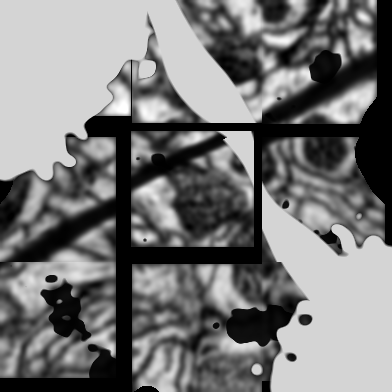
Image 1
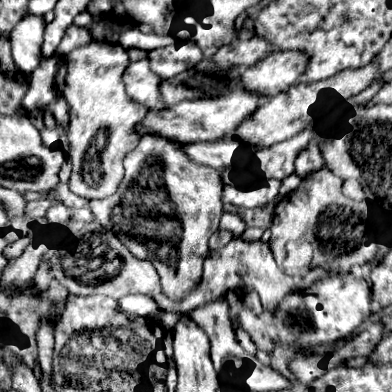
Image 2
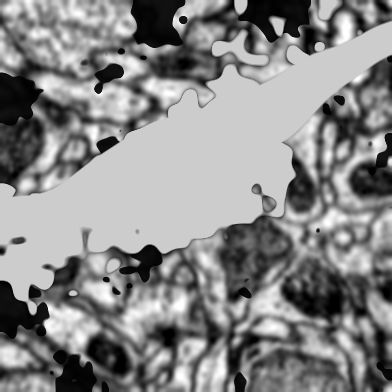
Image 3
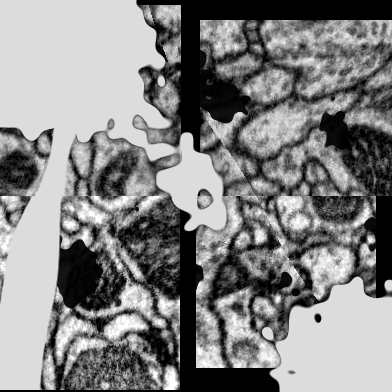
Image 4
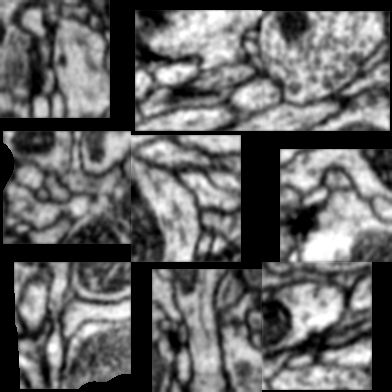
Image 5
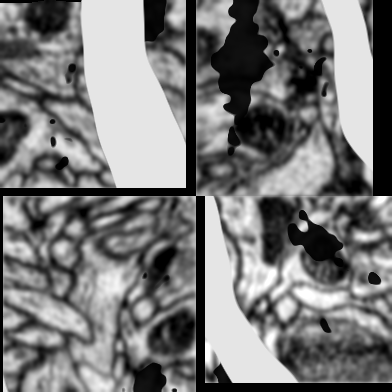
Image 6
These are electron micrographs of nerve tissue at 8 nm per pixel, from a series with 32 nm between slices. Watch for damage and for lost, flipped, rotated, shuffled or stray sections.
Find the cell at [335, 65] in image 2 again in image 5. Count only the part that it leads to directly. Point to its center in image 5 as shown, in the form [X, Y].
[312, 46]

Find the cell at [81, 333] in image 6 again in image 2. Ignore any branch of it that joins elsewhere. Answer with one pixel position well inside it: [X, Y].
[204, 120]

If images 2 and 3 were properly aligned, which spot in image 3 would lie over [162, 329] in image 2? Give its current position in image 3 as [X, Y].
[240, 350]

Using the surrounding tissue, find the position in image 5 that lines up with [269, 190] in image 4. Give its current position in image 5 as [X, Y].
[231, 183]

